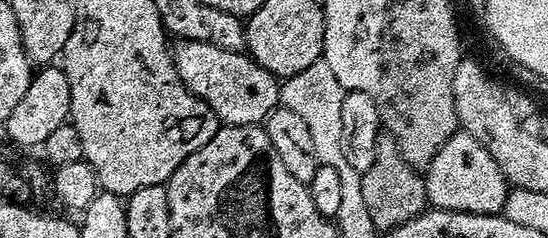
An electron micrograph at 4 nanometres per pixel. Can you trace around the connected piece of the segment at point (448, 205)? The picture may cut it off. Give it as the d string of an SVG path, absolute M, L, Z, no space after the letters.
M465 130L454 132L452 138L448 138L448 142L444 142L444 146L440 146L440 150L436 150L430 163L425 165L424 179L426 181L426 199L433 207L453 212L475 212L476 214L497 216L505 206L508 193L506 175L500 170L494 155L471 132Z

